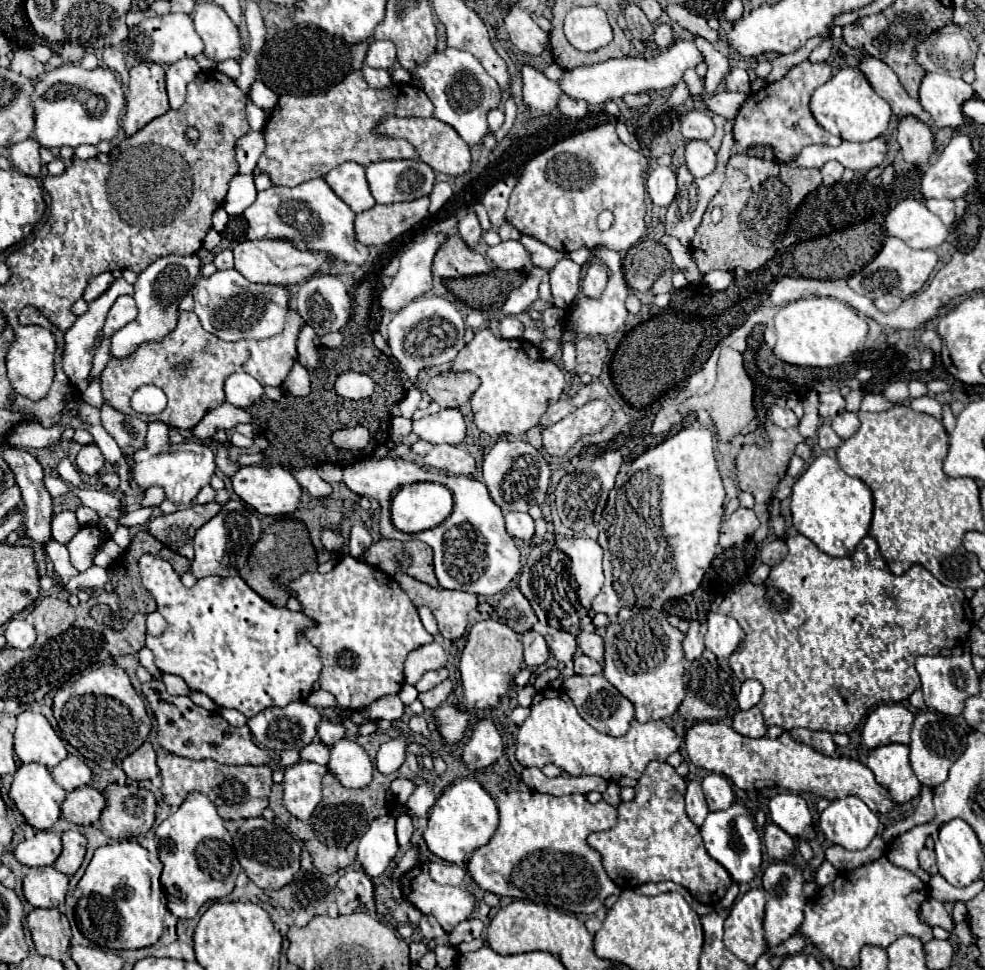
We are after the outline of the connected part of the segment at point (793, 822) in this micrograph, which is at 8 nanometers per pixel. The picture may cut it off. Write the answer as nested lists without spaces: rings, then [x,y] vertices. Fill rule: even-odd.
[[[779,793],[769,801],[769,815],[791,837],[803,835],[803,829],[811,825],[811,811],[807,801],[797,793]]]

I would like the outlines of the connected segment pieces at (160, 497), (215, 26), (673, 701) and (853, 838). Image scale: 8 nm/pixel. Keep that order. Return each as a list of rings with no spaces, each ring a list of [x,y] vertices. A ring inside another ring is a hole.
[[[151,485],[147,491],[145,491],[145,497],[143,497],[143,507],[157,507],[165,501],[165,489],[159,487],[159,485]]]
[[[201,3],[193,11],[195,31],[205,43],[205,55],[219,61],[235,59],[241,55],[241,33],[217,3]]]
[[[623,609],[617,621],[607,625],[603,673],[635,705],[635,719],[639,723],[673,715],[685,699],[685,655],[681,643],[683,633],[667,621],[665,613],[653,609]]]
[[[859,797],[835,799],[819,819],[823,835],[845,849],[865,849],[877,835],[879,817]]]

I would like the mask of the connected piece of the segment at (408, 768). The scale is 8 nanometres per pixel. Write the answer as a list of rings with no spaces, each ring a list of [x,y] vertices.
[[[409,753],[405,757],[405,763],[395,773],[383,775],[383,773],[377,771],[377,767],[373,767],[373,781],[367,787],[361,787],[361,789],[347,789],[337,781],[337,777],[333,773],[327,773],[323,777],[323,799],[315,807],[313,815],[305,821],[295,819],[283,807],[283,803],[281,803],[283,801],[283,787],[281,785],[273,785],[273,791],[271,791],[271,797],[269,797],[269,807],[273,809],[273,813],[279,819],[289,819],[289,823],[287,823],[289,831],[305,843],[307,851],[313,857],[313,865],[321,873],[335,873],[339,869],[345,869],[345,867],[353,865],[355,855],[357,855],[357,843],[363,837],[363,833],[369,829],[371,821],[391,813],[393,803],[395,803],[395,797],[389,789],[391,781],[397,779],[397,777],[413,779],[415,775],[417,775],[417,761],[415,761],[415,755]]]

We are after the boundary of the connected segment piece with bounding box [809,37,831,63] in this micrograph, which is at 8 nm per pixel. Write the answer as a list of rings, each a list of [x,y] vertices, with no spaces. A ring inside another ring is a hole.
[[[831,37],[827,39],[827,41],[823,41],[817,49],[813,49],[811,51],[811,55],[809,55],[809,61],[811,63],[819,63],[819,61],[825,61],[827,57],[829,57],[829,53],[831,53]]]

